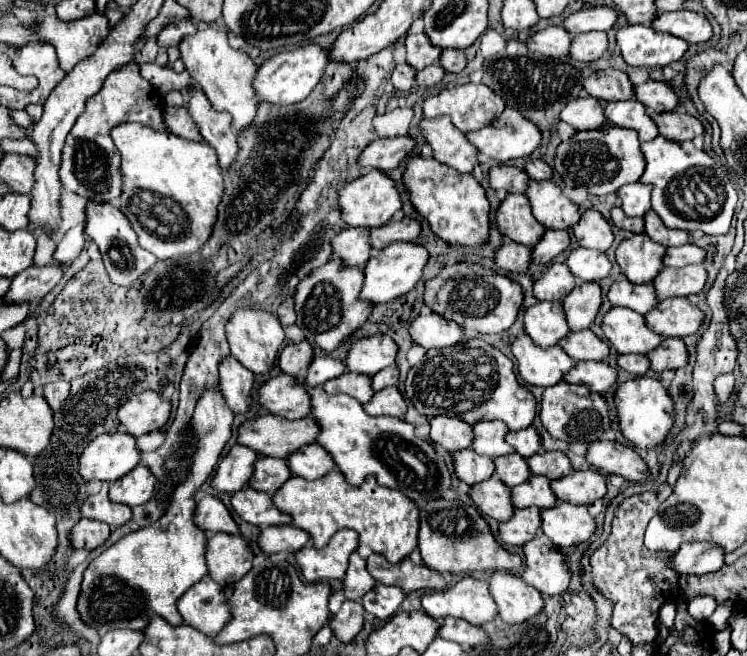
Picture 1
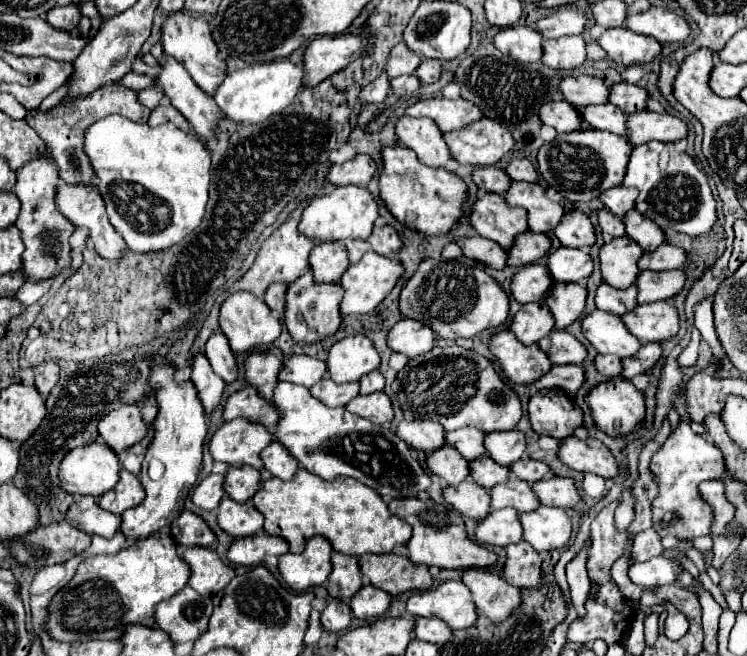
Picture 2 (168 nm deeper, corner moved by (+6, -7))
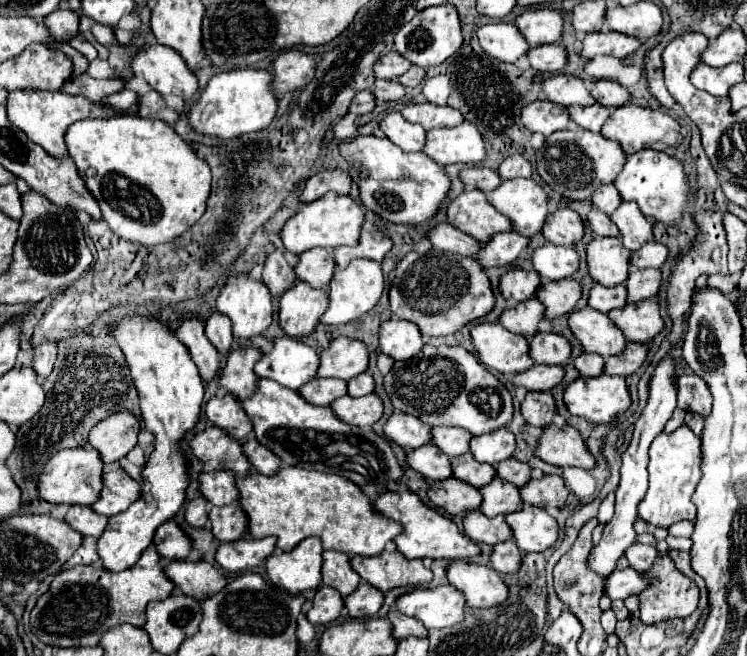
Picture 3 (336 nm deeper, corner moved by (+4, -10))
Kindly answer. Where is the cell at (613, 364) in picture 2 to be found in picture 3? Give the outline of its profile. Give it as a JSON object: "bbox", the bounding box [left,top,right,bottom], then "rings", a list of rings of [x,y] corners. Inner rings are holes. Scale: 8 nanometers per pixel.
{"bbox":[574,353,604,377],"rings":[[[582,353],[580,357],[574,359],[574,365],[584,377],[594,377],[594,375],[602,375],[604,359],[594,353]]]}

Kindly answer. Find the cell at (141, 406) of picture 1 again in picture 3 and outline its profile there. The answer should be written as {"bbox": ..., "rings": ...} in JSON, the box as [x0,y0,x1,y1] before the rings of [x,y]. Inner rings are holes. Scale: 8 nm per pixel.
{"bbox":[88,411,140,463],"rings":[[[130,411],[114,413],[90,431],[88,443],[100,453],[104,463],[114,463],[138,443],[140,429],[140,421]]]}

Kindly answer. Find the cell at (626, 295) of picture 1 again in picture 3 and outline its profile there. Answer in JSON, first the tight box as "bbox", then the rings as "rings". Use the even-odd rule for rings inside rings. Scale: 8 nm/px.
{"bbox":[588,283,626,313],"rings":[[[594,283],[590,289],[588,305],[592,309],[598,309],[602,313],[610,313],[612,309],[624,307],[626,305],[626,285],[616,285],[616,287],[602,287]]]}

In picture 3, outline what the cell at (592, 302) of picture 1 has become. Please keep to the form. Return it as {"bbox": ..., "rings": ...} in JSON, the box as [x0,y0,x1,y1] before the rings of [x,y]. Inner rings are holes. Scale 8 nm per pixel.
{"bbox":[536,279,582,321],"rings":[[[560,279],[554,283],[544,283],[536,291],[536,297],[546,307],[548,321],[554,321],[562,315],[572,313],[580,295],[582,295],[582,289],[576,279]]]}

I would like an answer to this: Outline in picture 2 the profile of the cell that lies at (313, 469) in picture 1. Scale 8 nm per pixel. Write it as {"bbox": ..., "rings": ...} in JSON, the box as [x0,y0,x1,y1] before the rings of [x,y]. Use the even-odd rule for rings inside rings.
{"bbox":[260,442,300,480],"rings":[[[272,442],[268,448],[264,448],[260,452],[260,458],[264,462],[264,468],[276,476],[276,478],[282,478],[282,480],[290,480],[296,470],[300,468],[296,464],[296,460],[292,460],[292,456],[288,456],[288,452],[284,452],[284,448],[280,448],[278,442]]]}

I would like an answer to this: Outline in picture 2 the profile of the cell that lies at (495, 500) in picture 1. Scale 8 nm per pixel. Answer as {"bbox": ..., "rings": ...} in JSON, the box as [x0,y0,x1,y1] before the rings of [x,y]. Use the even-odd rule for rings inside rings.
{"bbox":[442,480,490,520],"rings":[[[462,480],[458,486],[446,486],[442,496],[448,504],[454,506],[466,518],[482,520],[490,512],[490,494],[486,488],[480,488],[474,480]]]}

